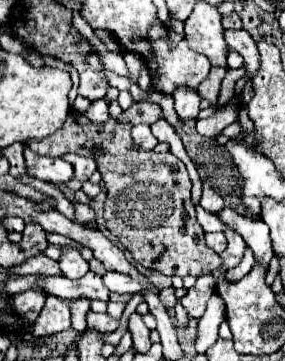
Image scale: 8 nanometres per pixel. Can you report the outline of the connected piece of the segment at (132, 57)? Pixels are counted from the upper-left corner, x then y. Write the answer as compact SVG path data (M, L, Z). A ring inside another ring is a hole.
M123 52L123 58L125 58L125 64L129 68L129 78L135 82L137 76L139 76L139 70L143 66L143 58L135 52Z

